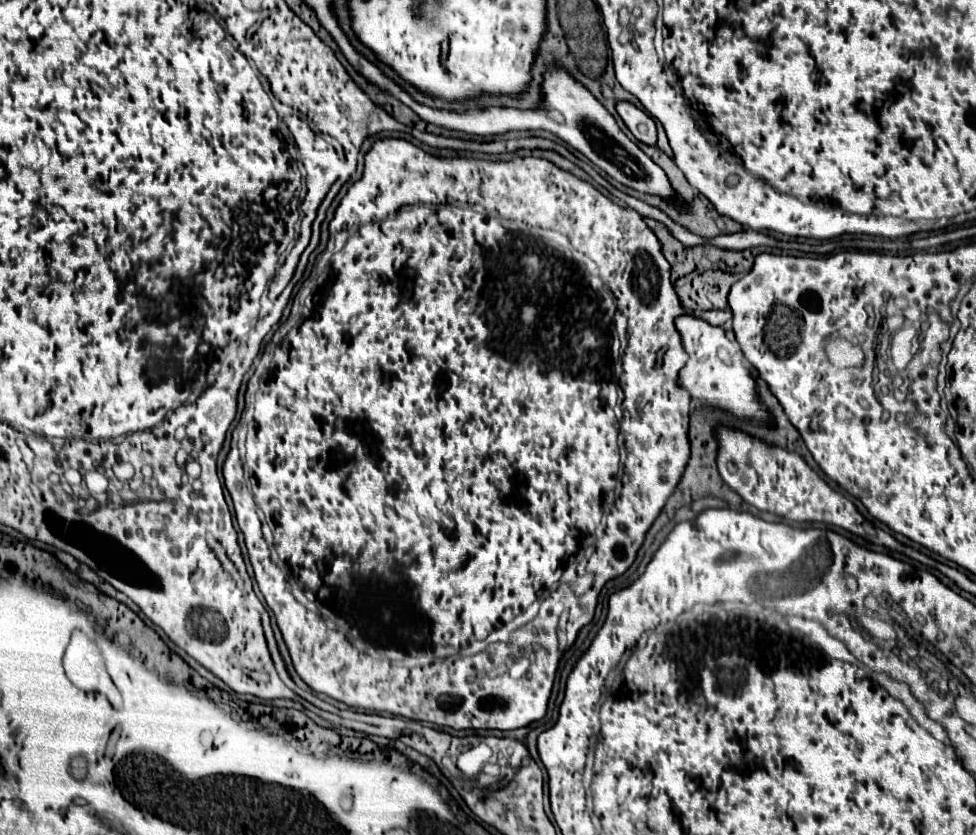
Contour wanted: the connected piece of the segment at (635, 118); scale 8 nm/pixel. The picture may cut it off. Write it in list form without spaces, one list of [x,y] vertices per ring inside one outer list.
[[[621,101],[617,103],[617,113],[619,117],[625,121],[625,125],[629,127],[629,131],[645,145],[657,145],[657,129],[655,129],[655,121],[641,109],[637,109],[635,105]]]

